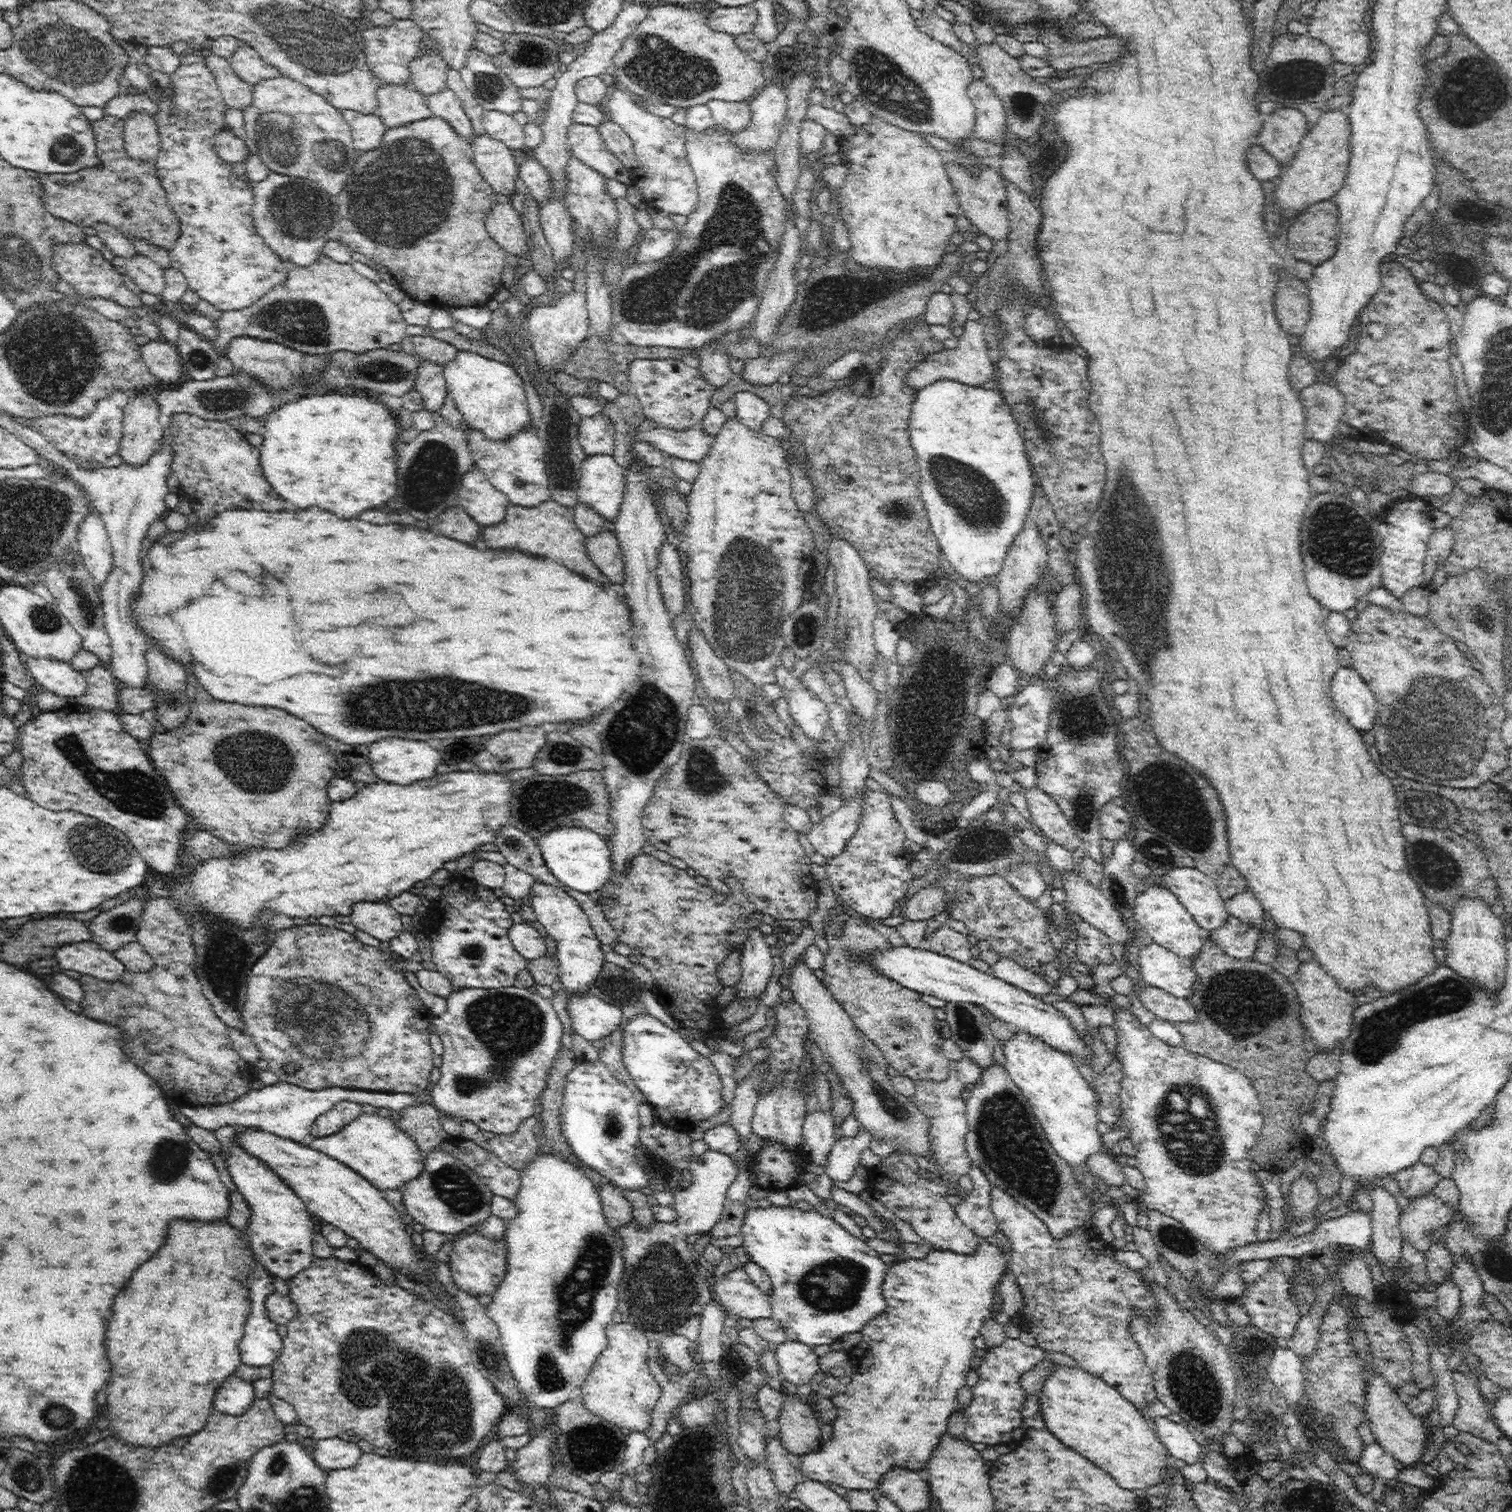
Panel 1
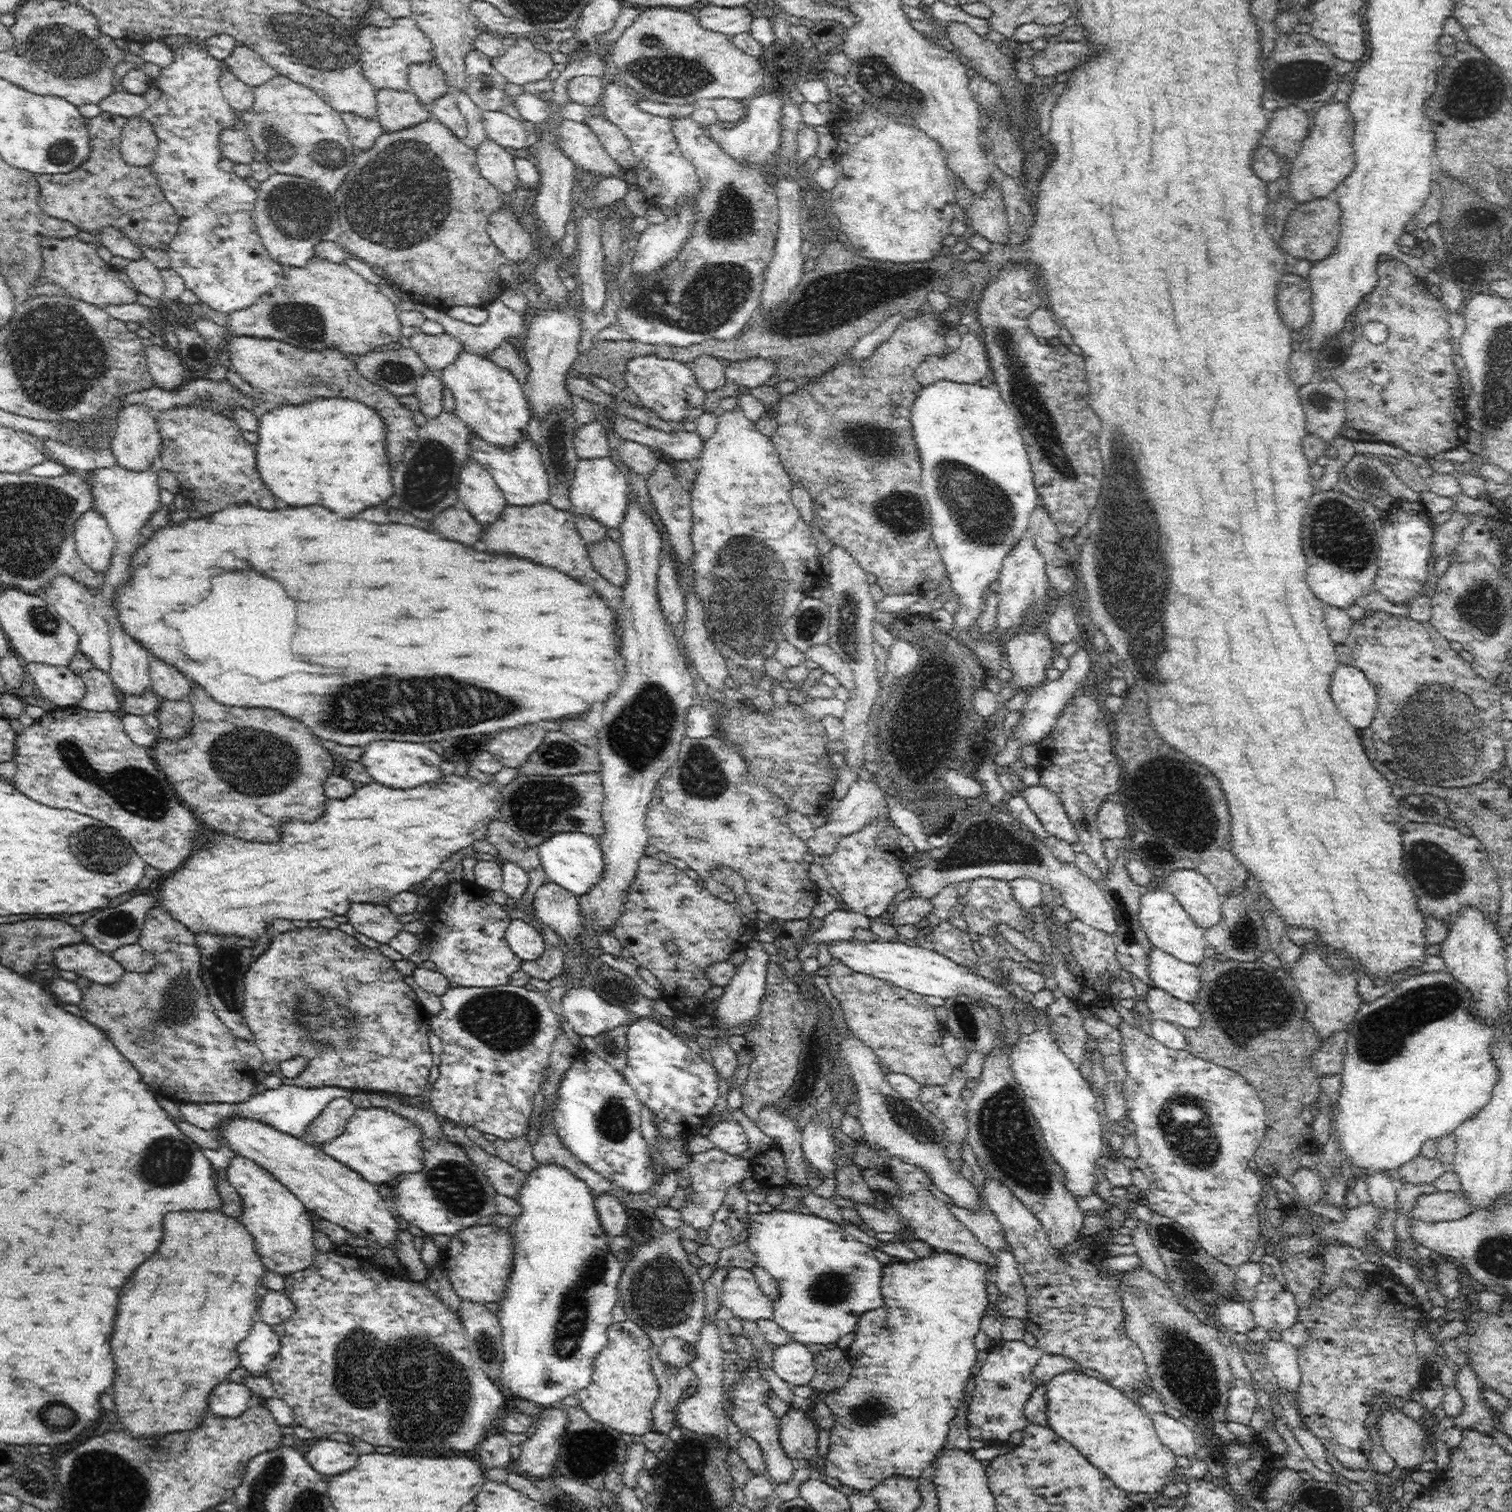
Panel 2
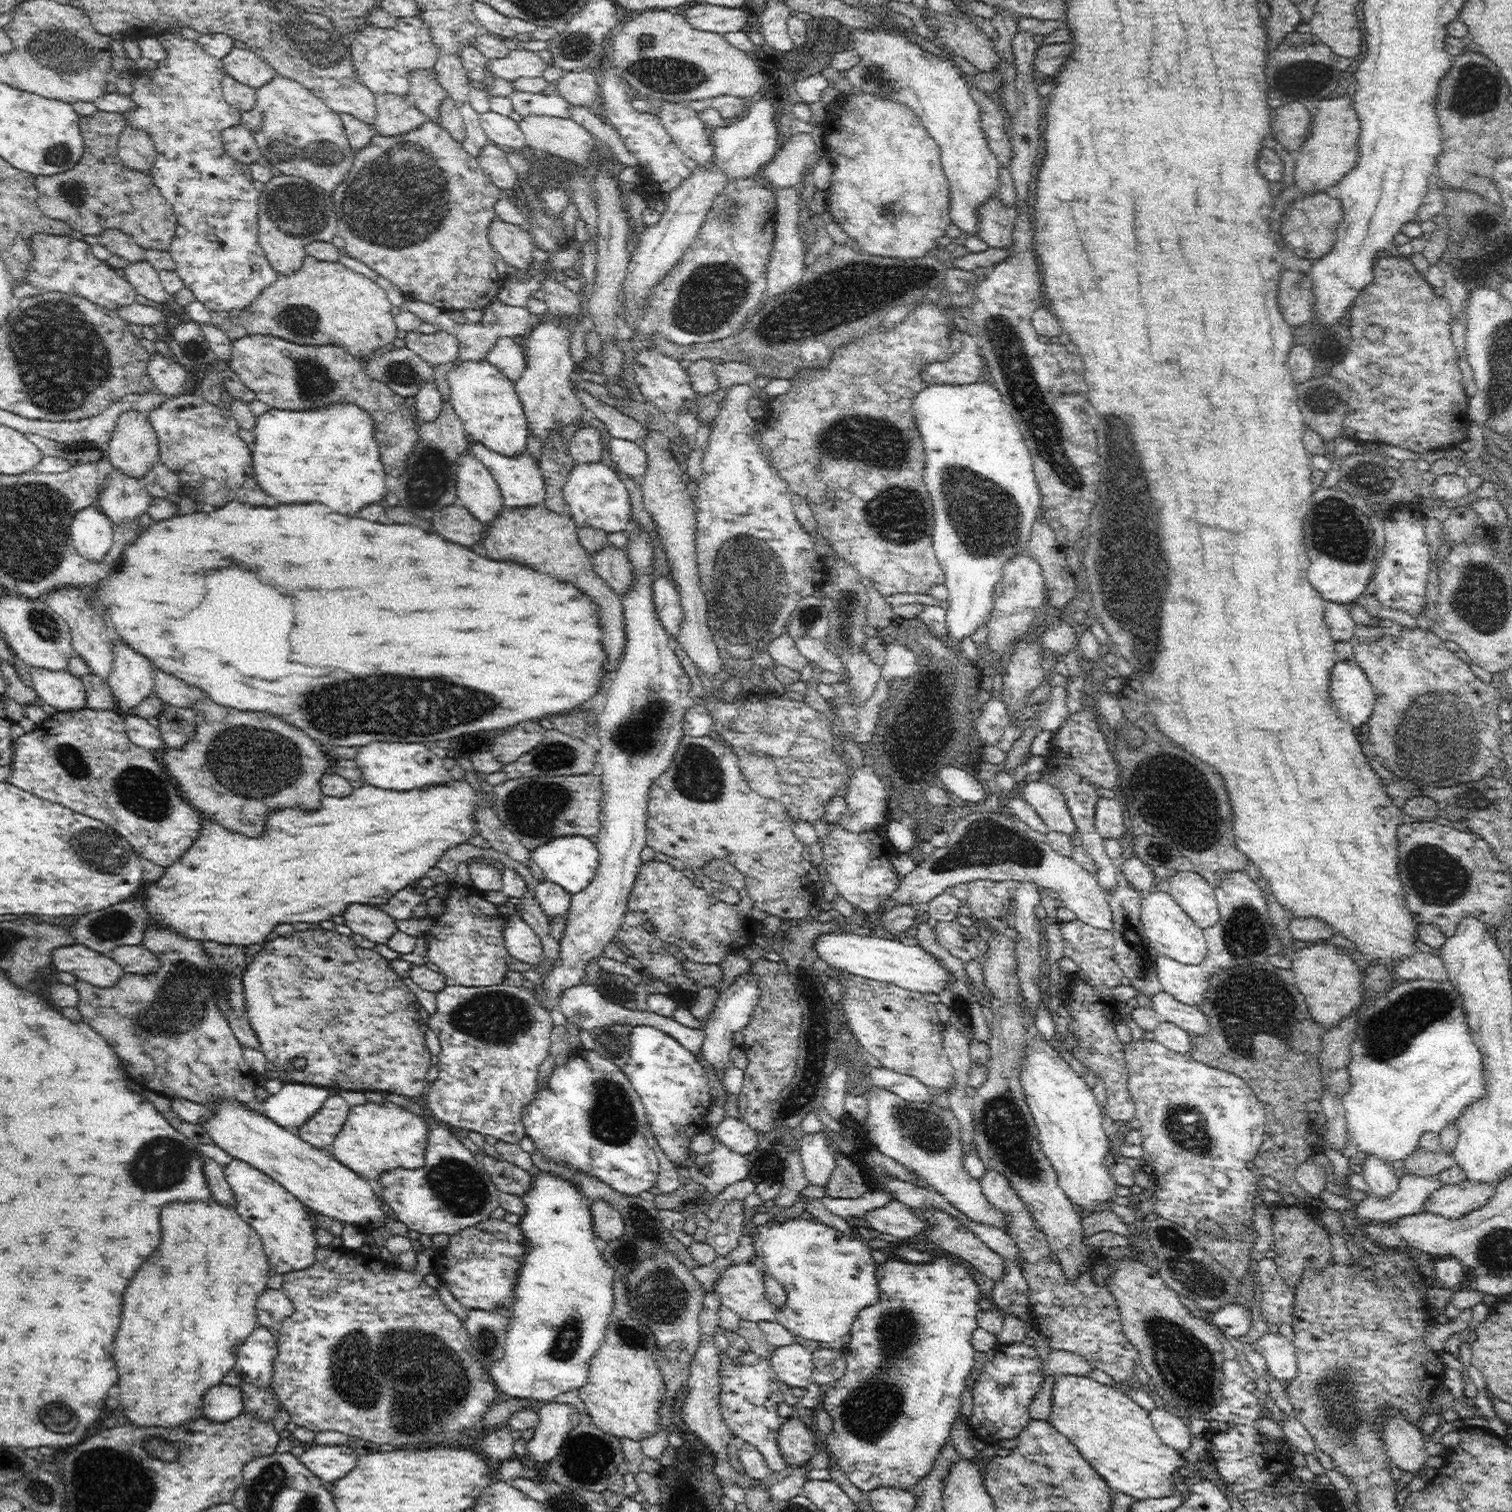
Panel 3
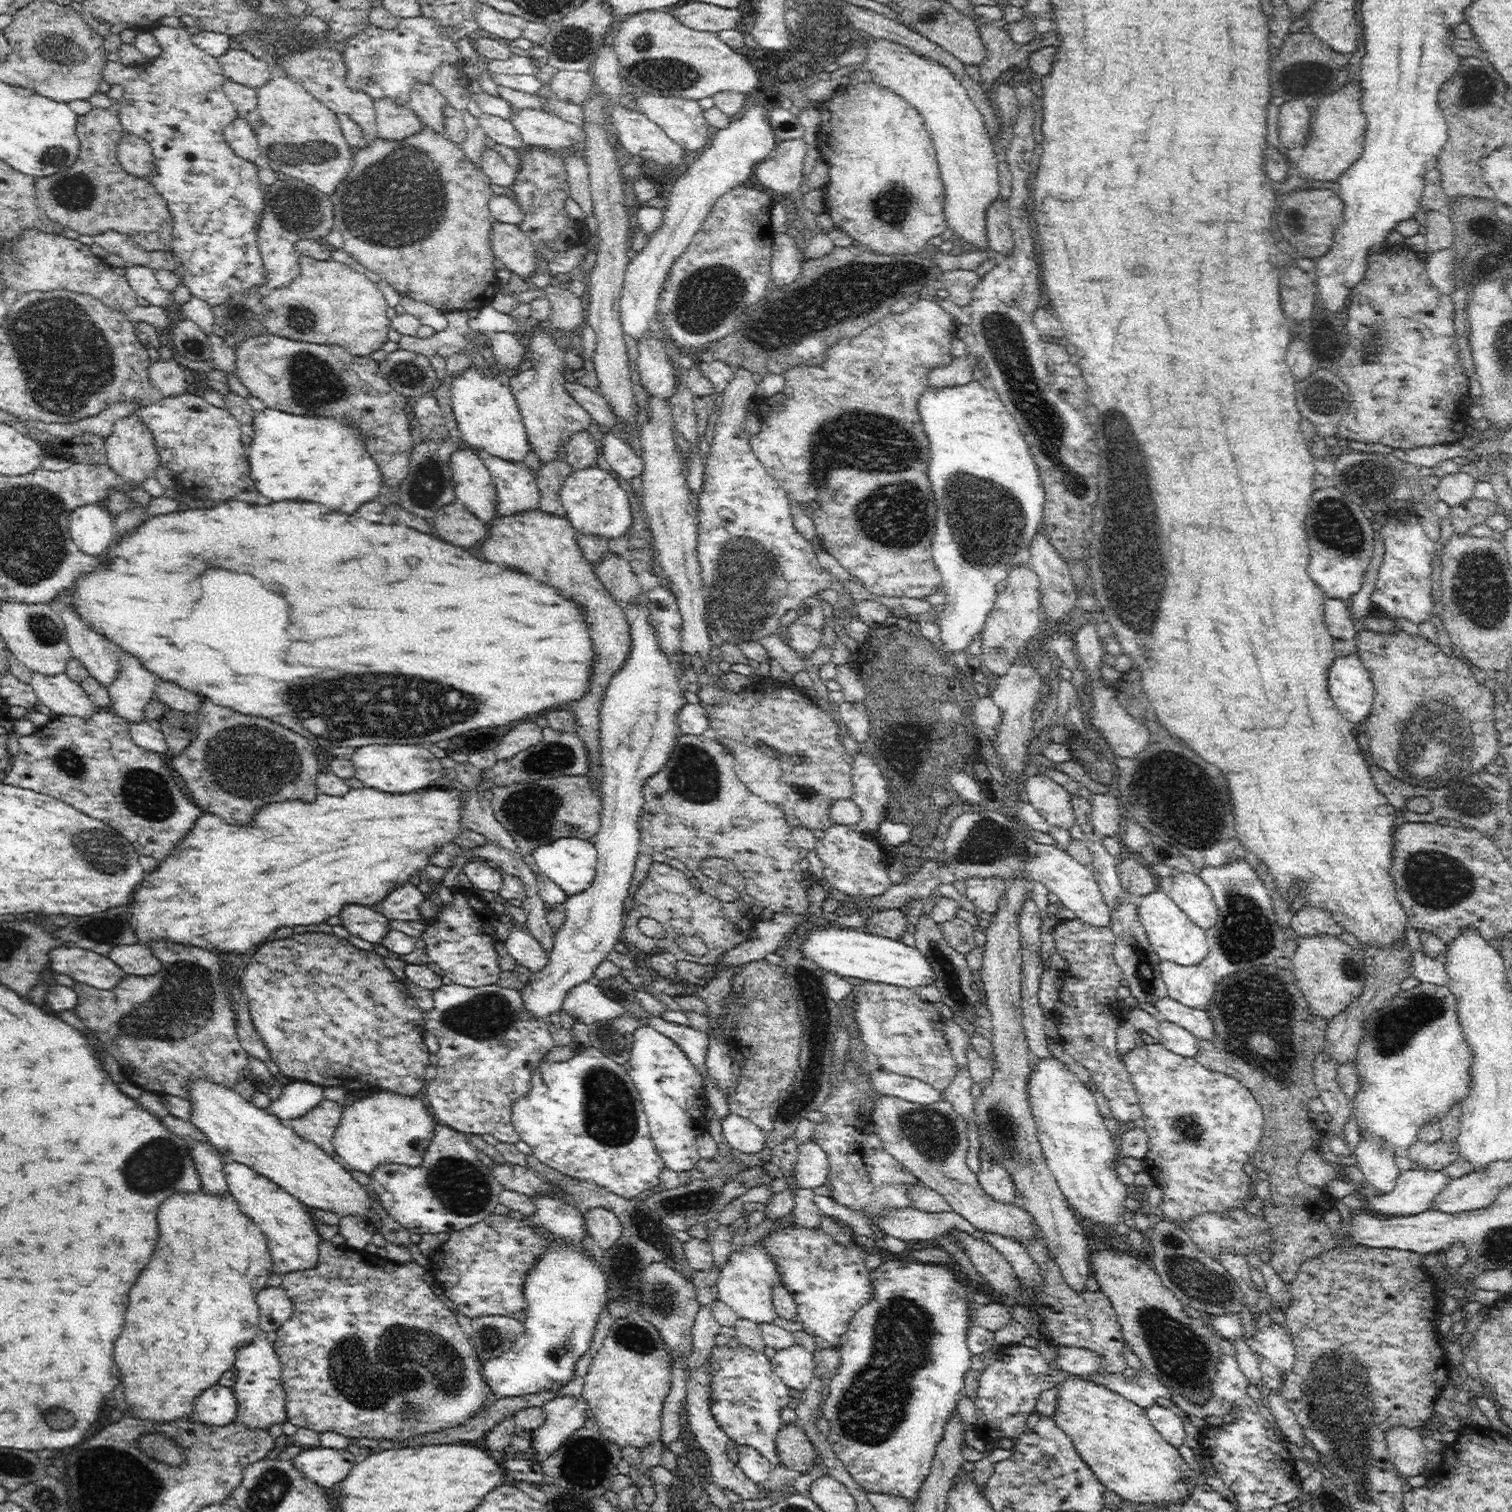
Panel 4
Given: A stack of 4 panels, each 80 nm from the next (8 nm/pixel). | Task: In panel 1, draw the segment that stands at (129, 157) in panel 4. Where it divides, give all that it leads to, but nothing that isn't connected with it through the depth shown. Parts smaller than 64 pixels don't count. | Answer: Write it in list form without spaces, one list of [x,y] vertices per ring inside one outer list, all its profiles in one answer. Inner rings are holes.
[[[135,112],[125,119],[123,129],[126,155],[132,160],[155,159],[160,152],[160,136],[157,123],[146,112]]]

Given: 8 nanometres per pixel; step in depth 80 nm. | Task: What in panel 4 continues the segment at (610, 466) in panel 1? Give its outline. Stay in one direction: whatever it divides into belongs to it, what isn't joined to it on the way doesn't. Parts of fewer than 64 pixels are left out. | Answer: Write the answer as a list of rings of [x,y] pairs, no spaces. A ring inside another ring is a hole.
[[[598,465],[573,470],[560,490],[560,501],[565,508],[571,528],[579,536],[598,536],[606,541],[629,533],[632,522],[629,493],[626,493],[615,476]]]

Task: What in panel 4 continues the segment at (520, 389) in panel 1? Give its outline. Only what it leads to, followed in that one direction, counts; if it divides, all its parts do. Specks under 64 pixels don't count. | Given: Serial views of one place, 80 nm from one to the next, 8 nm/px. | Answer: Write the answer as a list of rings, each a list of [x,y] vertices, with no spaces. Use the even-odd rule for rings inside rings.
[[[474,365],[458,373],[450,382],[451,412],[459,440],[470,444],[472,449],[500,457],[504,461],[520,462],[530,450],[528,437],[520,411],[512,391],[509,375],[490,375]]]

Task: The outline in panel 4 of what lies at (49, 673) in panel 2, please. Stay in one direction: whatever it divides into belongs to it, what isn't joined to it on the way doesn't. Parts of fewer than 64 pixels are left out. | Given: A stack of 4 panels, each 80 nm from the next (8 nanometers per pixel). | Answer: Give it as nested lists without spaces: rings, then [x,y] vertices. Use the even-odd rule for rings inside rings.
[[[33,673],[30,684],[39,704],[44,704],[57,715],[88,717],[103,710],[87,696],[80,683],[72,681],[65,673],[56,676]]]

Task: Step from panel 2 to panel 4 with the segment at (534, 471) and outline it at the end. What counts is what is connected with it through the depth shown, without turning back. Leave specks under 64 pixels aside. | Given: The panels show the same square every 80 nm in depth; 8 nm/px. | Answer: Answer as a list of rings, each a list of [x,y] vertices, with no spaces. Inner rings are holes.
[[[482,449],[474,451],[489,470],[495,486],[495,516],[508,517],[538,508],[540,489],[526,462],[504,461]]]

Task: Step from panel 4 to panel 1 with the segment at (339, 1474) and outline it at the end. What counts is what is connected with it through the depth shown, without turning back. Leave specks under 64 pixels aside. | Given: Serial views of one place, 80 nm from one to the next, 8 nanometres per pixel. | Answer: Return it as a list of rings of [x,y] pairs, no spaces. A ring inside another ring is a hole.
[[[330,1437],[316,1441],[312,1457],[320,1469],[348,1468],[354,1466],[360,1458],[362,1450],[356,1443],[340,1437]]]

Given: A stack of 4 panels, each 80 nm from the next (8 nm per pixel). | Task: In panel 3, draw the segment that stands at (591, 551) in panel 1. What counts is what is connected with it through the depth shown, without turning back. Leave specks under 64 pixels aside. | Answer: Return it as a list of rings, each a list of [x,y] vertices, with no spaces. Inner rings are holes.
[[[607,543],[600,552],[594,553],[593,570],[599,578],[604,579],[613,592],[625,597],[634,582],[634,569],[626,550],[620,550]]]

